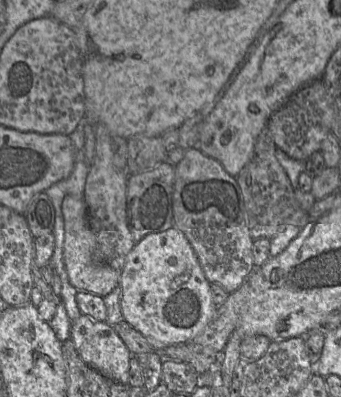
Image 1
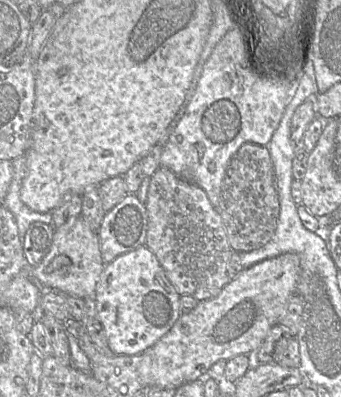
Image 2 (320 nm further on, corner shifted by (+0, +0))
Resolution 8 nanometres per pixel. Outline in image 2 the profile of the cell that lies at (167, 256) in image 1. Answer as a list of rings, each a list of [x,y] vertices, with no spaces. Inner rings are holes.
[[[146,245],[105,265],[96,285],[95,303],[110,350],[115,355],[135,356],[153,346],[181,316],[180,297]]]

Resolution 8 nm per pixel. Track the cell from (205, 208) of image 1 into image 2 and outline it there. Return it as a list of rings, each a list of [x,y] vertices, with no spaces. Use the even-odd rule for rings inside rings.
[[[159,168],[151,176],[145,206],[148,215],[145,245],[155,254],[177,293],[180,296],[192,296],[197,301],[217,296],[231,280],[227,266],[233,249],[229,244],[222,217],[209,201],[205,191],[171,170]]]

